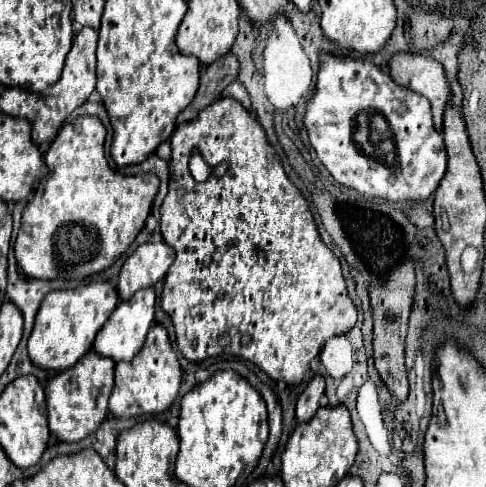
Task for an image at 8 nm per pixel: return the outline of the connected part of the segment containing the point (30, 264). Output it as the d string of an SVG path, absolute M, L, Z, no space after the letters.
M78 116L74 122L64 124L50 144L50 150L44 156L50 174L43 180L42 194L35 196L34 193L28 206L24 208L22 226L14 242L16 260L26 276L38 280L80 280L98 274L110 268L144 228L154 196L158 192L158 176L148 174L149 172L145 175L126 176L112 170L104 156L104 142L106 128L98 118Z

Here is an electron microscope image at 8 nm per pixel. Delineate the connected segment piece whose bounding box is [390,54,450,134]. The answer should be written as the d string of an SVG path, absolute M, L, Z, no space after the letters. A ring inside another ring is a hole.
M396 54L390 60L390 74L396 84L430 100L436 130L442 134L442 116L450 98L450 84L444 66L424 54Z

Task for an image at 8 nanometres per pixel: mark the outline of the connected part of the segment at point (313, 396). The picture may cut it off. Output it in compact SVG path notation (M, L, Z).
M314 376L296 402L296 420L298 422L308 422L316 414L316 410L320 408L322 394L324 394L324 378Z

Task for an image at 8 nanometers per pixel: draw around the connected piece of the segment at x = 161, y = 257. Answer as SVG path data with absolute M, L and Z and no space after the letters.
M150 242L138 246L138 250L124 262L118 276L118 294L128 300L140 288L154 286L162 280L174 260L174 250L166 242Z

